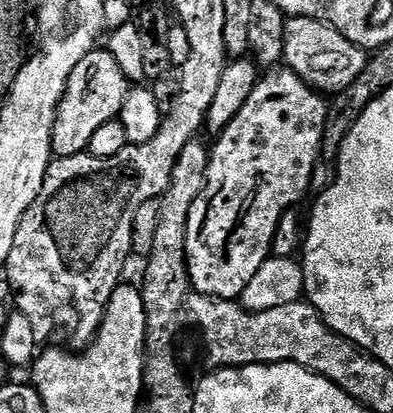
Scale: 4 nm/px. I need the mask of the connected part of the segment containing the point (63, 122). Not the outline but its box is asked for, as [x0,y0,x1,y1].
[53,50,131,157]

